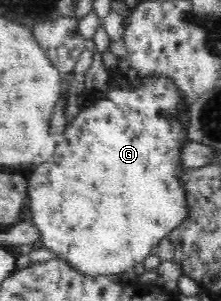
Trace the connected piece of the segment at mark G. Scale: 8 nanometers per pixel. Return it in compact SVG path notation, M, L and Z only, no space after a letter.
M121 64L105 69L105 86L93 86L93 90L87 92L84 90L79 95L81 96L81 106L77 106L77 114L73 114L73 118L69 118L69 122L65 122L63 140L67 140L67 144L61 144L57 148L57 152L49 158L49 162L41 162L41 166L33 165L33 168L29 168L29 172L21 172L21 174L25 174L30 202L28 208L32 214L32 223L39 231L43 247L57 254L59 259L71 263L73 267L85 274L120 275L134 268L136 264L143 263L149 255L154 254L159 242L186 219L188 201L186 199L187 190L184 189L183 182L180 182L183 172L180 152L184 142L193 142L193 139L188 137L187 128L189 106L194 100L185 97L180 87L176 86L176 83L172 82L172 78L167 75L161 75L153 71L140 74L138 70L130 69L128 65L123 67Z

